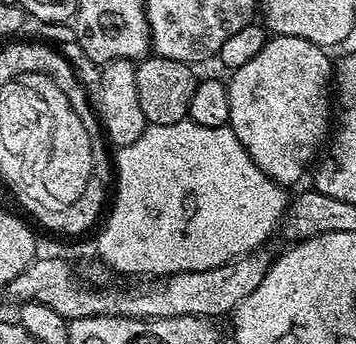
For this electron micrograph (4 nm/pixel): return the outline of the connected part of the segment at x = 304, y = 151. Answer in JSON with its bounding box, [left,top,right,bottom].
[228,35,335,184]

